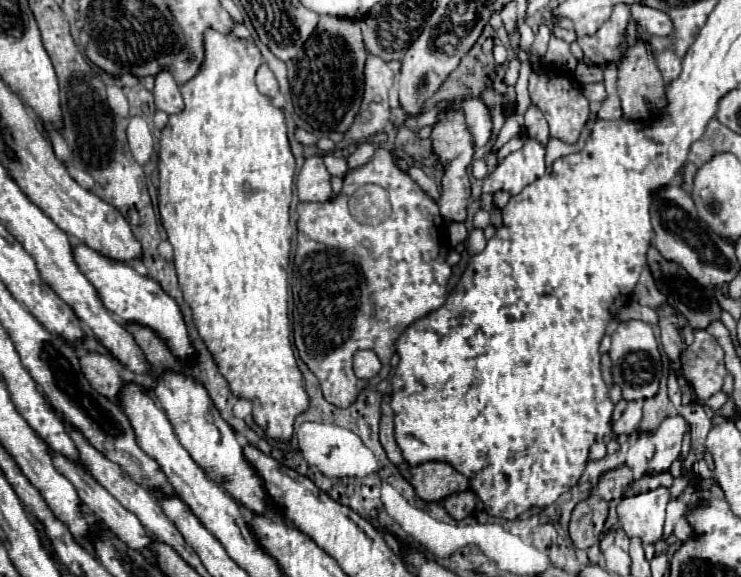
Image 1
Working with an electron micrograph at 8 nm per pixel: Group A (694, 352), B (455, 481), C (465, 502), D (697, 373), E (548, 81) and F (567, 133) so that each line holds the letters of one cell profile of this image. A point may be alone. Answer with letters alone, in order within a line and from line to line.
A D
B
C
E F

